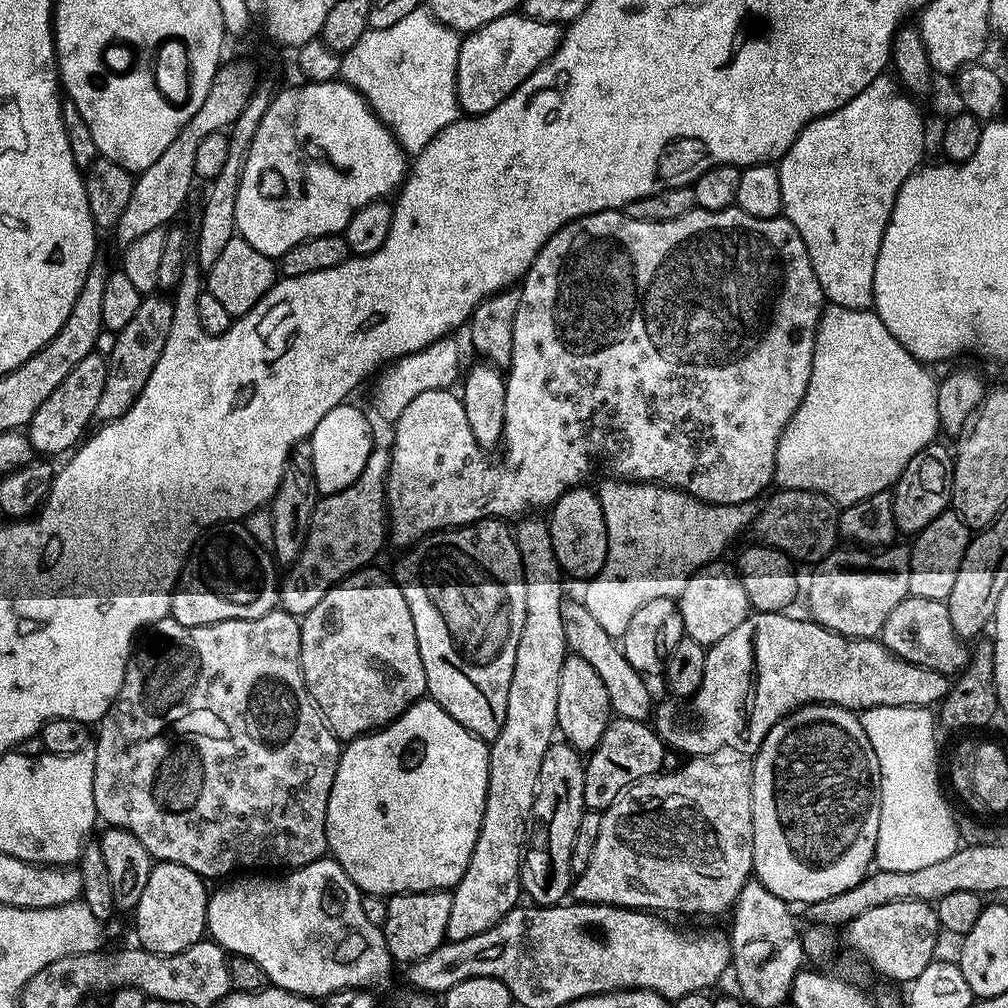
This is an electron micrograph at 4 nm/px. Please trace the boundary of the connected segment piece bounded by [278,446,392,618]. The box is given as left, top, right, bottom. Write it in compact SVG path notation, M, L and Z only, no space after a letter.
M373 447L370 458L366 466L362 466L362 474L346 490L335 492L329 496L317 499L316 509L312 515L312 525L308 527L308 537L304 543L304 548L298 554L296 561L287 569L288 577L281 579L278 584L278 604L285 612L291 616L302 618L326 594L332 589L333 584L340 583L346 576L351 576L353 572L371 565L372 560L380 552L384 540L386 544L386 482L388 481L388 471L390 470L391 451L387 447Z

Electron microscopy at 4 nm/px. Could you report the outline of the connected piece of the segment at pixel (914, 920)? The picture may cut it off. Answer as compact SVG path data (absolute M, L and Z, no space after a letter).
M926 900L886 902L886 906L874 906L866 914L858 914L846 925L848 944L876 972L896 972L903 982L911 982L932 963L936 952L936 939L942 929L936 909Z

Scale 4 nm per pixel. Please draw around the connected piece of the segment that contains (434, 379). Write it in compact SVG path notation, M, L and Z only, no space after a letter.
M444 337L422 351L416 351L395 361L382 374L384 376L379 380L372 396L372 406L380 419L394 424L411 399L429 390L451 389L454 386L452 384L459 381L461 374L454 339Z

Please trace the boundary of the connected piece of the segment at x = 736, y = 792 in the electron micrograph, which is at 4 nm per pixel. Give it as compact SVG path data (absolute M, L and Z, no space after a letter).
M692 758L677 772L647 776L631 784L609 808L603 809L598 830L598 842L594 842L594 854L584 872L575 877L570 889L573 901L582 904L613 904L616 908L655 910L660 914L668 912L724 912L735 905L744 885L753 875L752 855L754 854L754 830L752 829L752 769L745 764L715 764L712 758Z

